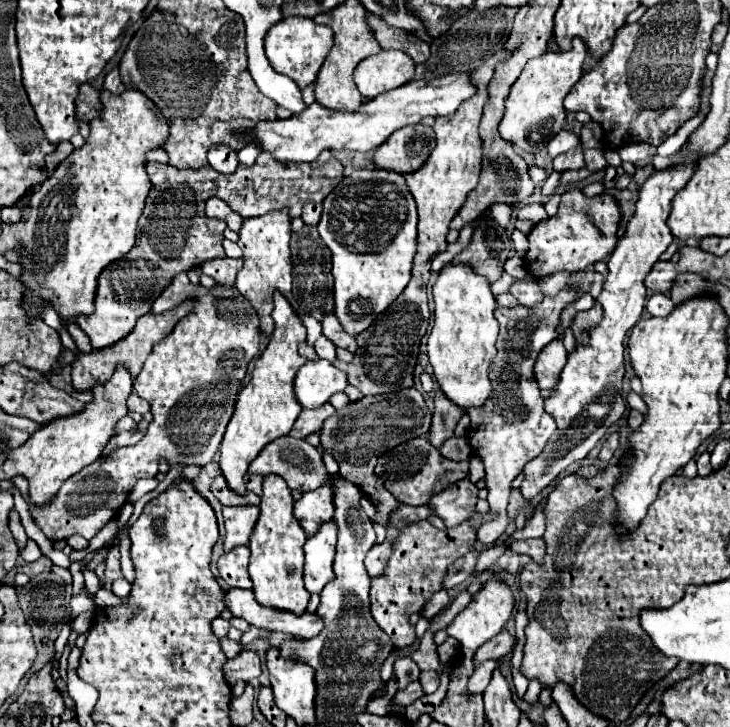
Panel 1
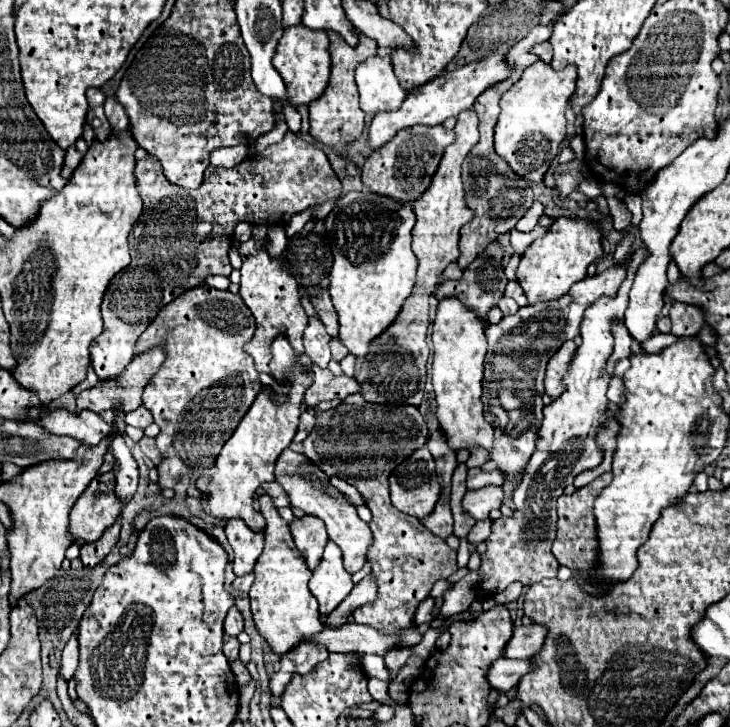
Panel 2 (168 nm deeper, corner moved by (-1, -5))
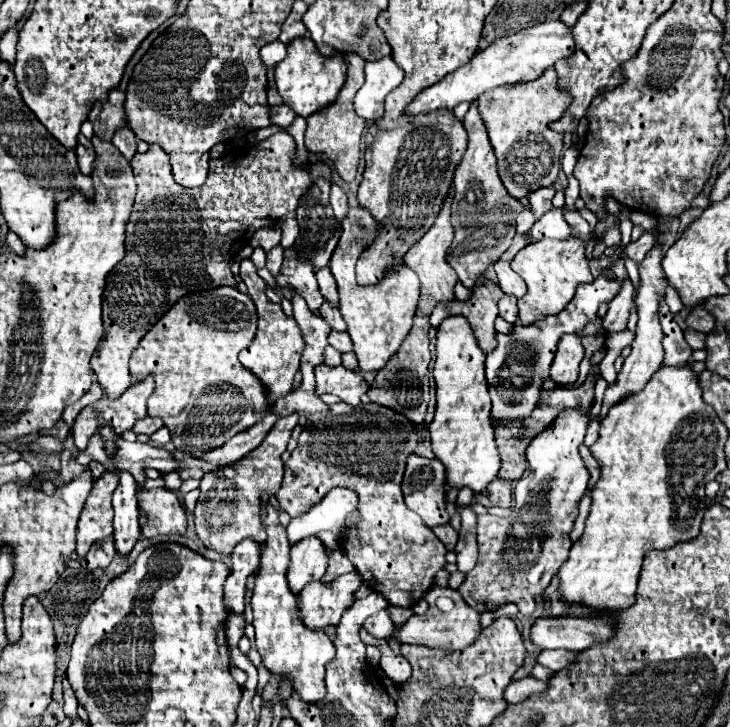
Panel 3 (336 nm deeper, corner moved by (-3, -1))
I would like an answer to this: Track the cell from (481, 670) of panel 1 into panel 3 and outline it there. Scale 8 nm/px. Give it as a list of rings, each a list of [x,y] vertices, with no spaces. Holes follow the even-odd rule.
[[[542,650],[536,656],[536,662],[542,664],[544,668],[550,668],[552,672],[566,668],[574,660],[576,660],[576,652],[572,650]]]

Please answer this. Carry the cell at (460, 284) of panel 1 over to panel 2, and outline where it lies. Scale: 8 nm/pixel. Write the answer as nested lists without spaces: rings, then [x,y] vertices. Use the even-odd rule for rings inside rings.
[[[446,298],[438,304],[434,328],[434,362],[432,362],[432,384],[436,392],[436,416],[440,430],[446,436],[446,442],[454,454],[460,450],[472,452],[482,446],[490,450],[494,442],[494,430],[484,418],[482,410],[482,374],[484,374],[484,356],[486,356],[486,336],[482,320],[462,306],[456,298]]]

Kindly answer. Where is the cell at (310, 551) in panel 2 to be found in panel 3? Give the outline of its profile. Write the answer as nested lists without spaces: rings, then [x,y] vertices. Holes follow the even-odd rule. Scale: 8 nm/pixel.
[[[318,536],[304,538],[292,546],[290,552],[290,568],[288,568],[288,584],[292,592],[300,592],[304,584],[312,580],[320,580],[328,568],[328,554],[324,542]]]

